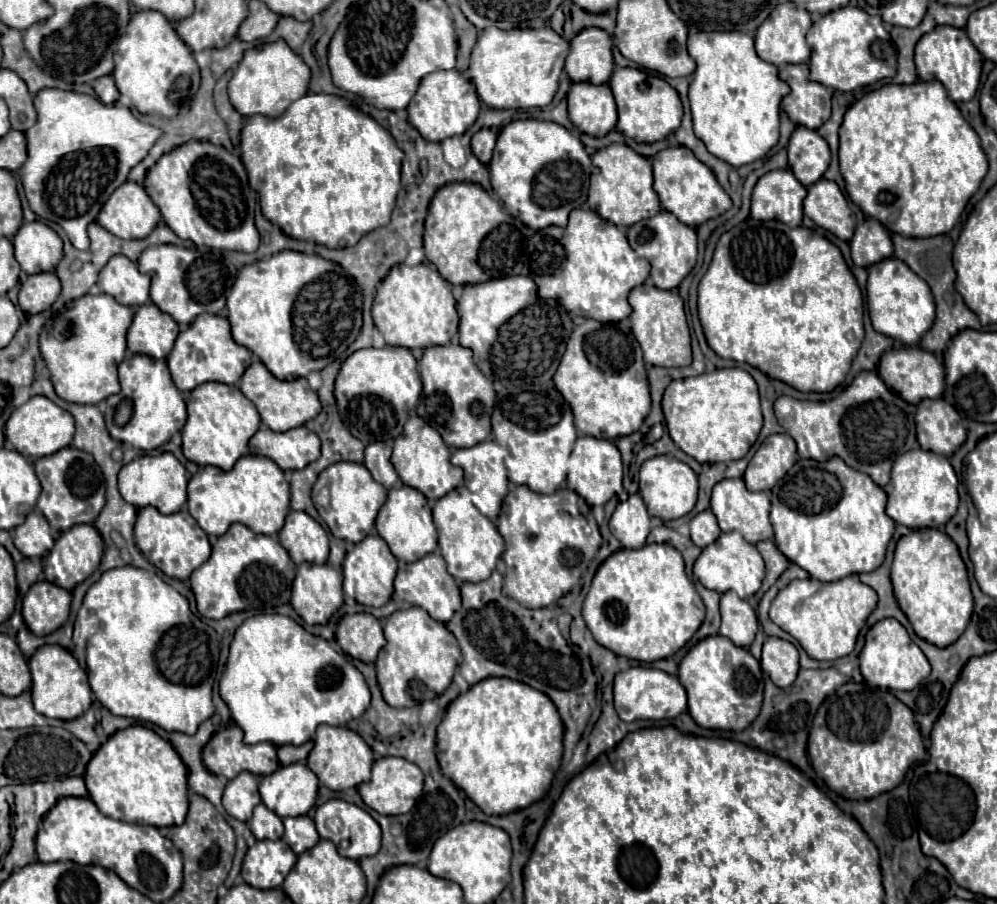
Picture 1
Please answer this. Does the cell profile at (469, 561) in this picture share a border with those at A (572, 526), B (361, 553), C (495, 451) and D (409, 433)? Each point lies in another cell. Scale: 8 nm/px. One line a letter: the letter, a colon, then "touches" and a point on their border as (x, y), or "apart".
A: touches (502, 538)
B: apart
C: touches (475, 505)
D: touches (446, 493)

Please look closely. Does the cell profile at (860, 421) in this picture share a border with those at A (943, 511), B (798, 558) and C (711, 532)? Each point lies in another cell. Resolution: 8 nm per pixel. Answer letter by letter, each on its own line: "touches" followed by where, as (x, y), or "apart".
A: touches (894, 461)
B: touches (847, 465)
C: apart

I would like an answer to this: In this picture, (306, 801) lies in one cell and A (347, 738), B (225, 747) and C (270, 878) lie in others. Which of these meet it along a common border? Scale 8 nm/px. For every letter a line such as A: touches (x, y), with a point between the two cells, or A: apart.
A: touches (313, 773)
B: touches (271, 772)
C: apart

